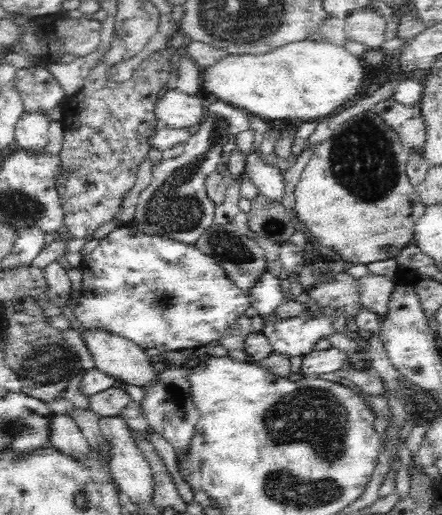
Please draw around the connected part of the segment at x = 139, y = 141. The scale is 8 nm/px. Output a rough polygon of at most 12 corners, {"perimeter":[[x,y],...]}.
{"perimeter":[[154,52],[130,80],[89,68],[62,104],[68,238],[116,220],[159,128],[171,73]]}

